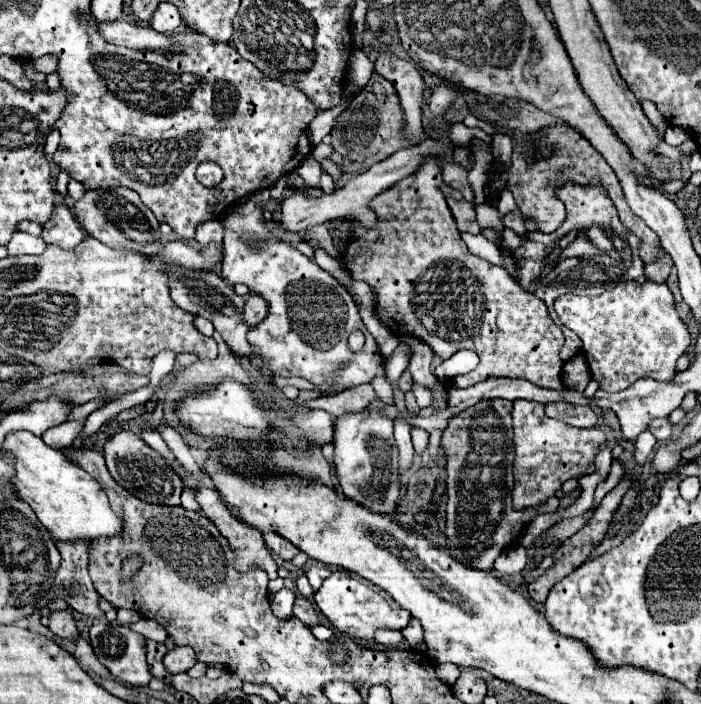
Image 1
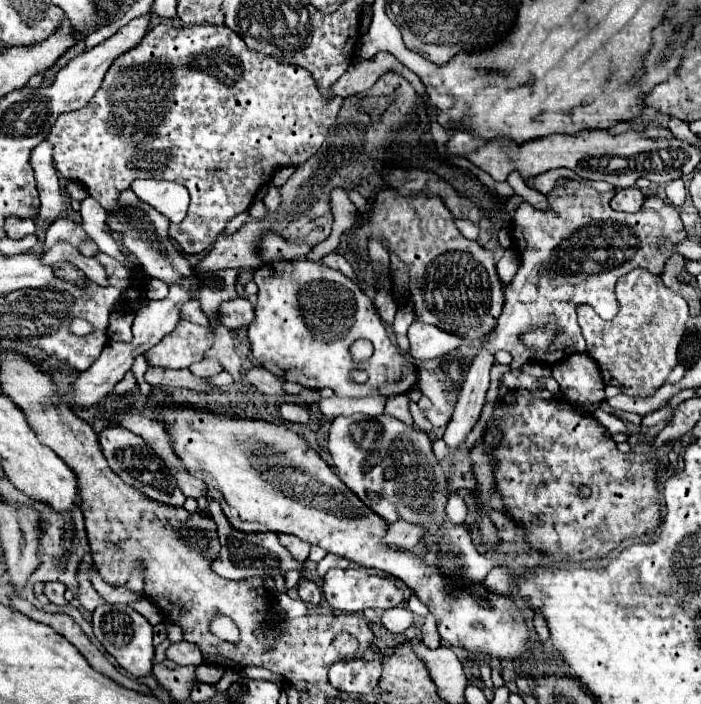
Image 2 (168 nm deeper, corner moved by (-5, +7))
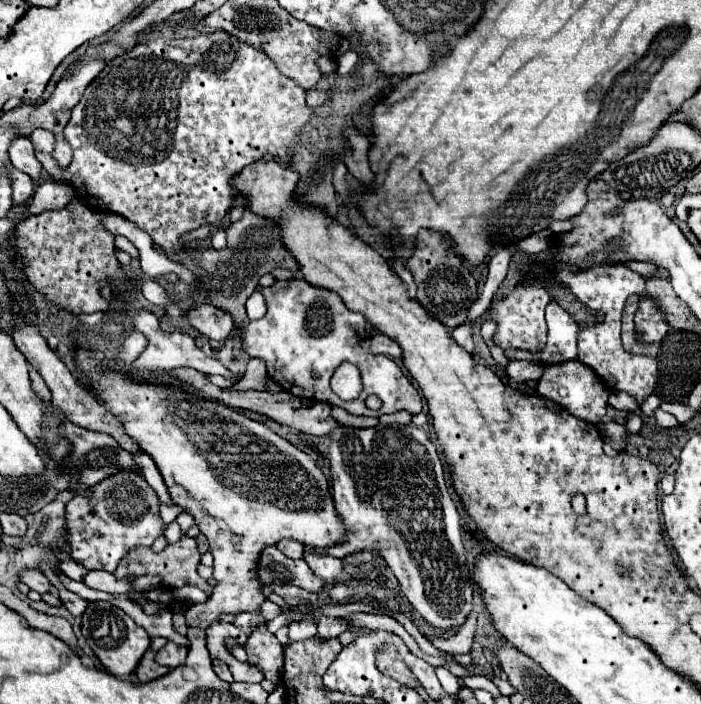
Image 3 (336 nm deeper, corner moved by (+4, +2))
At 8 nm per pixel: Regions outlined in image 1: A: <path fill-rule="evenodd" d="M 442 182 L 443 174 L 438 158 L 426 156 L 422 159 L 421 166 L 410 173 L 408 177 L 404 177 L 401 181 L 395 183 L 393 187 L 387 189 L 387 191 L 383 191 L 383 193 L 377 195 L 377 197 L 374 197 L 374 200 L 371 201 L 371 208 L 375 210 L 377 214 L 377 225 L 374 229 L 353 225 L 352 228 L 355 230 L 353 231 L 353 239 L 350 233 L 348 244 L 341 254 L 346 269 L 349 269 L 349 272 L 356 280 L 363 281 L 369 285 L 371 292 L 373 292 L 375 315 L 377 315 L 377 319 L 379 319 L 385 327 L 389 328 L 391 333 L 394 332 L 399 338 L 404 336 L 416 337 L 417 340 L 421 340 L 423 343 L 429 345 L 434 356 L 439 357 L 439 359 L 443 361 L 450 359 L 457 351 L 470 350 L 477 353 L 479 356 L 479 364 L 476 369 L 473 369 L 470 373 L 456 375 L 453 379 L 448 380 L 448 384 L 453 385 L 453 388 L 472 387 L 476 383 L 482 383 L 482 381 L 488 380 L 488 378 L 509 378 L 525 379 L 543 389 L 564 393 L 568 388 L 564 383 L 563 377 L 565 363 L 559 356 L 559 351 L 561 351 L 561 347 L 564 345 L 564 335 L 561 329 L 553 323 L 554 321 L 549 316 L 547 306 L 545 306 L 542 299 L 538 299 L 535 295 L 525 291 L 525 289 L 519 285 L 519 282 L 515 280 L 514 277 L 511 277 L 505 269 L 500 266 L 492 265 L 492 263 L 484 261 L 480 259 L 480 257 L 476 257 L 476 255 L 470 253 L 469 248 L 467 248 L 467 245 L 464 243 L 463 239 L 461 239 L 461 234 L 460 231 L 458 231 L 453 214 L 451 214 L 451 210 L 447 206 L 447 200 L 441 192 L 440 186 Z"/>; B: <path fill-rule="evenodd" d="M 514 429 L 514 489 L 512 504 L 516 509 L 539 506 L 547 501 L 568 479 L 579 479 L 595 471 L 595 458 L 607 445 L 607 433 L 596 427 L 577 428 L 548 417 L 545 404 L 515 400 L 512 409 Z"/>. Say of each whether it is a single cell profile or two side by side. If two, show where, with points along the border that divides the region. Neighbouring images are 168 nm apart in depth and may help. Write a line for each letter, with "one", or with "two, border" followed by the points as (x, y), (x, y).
A: one
B: one

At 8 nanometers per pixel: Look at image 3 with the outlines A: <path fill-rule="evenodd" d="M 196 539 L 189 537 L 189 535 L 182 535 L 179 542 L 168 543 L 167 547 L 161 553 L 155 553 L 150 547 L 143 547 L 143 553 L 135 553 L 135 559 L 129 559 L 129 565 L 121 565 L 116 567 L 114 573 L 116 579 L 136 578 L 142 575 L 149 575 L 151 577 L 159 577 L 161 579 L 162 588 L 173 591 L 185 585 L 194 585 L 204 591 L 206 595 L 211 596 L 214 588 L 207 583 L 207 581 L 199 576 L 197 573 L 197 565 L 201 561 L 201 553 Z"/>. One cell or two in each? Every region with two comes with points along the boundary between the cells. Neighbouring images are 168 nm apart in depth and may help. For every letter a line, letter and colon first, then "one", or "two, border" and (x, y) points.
A: one

